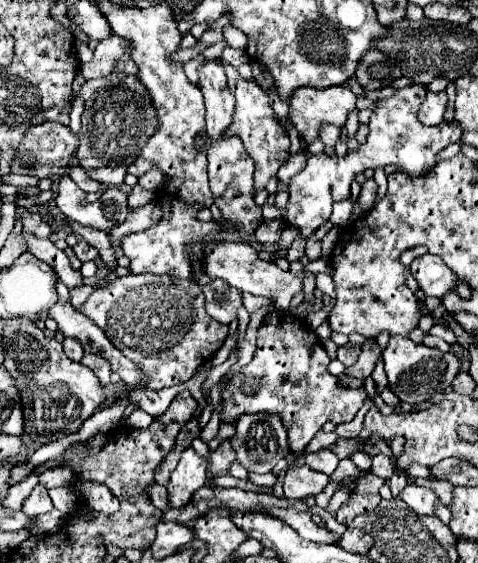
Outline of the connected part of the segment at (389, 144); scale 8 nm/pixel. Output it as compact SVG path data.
M412 84L396 90L394 96L388 100L380 100L370 116L370 134L364 144L358 146L356 152L348 152L344 158L328 156L328 154L312 154L306 160L306 166L292 176L292 184L288 184L288 206L286 210L278 210L278 206L264 204L262 214L264 220L286 220L290 226L298 228L300 236L310 238L314 232L330 218L332 204L350 198L350 184L352 178L366 168L378 168L386 164L398 164L402 172L410 176L424 176L436 164L436 154L452 142L460 140L460 126L454 124L438 124L438 126L424 126L418 120L420 104L425 100L426 86Z

